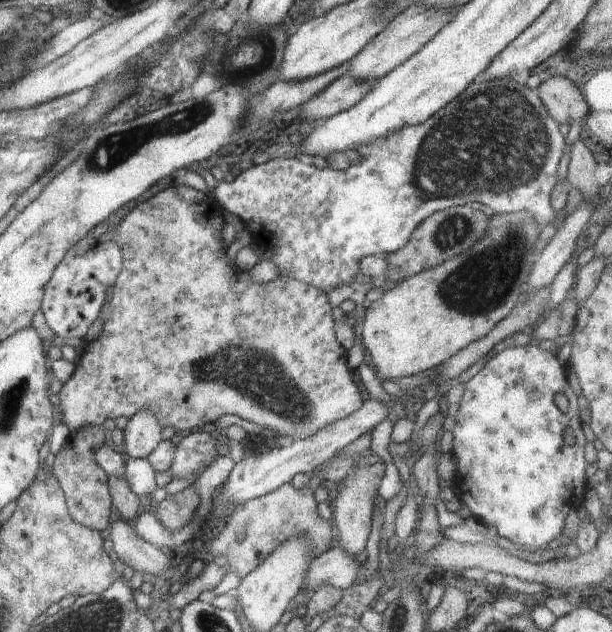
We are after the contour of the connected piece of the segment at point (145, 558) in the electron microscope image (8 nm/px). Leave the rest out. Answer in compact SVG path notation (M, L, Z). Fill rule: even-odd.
M113 516L110 523L110 540L118 558L134 572L150 573L153 576L168 574L170 553L139 539L132 524Z

